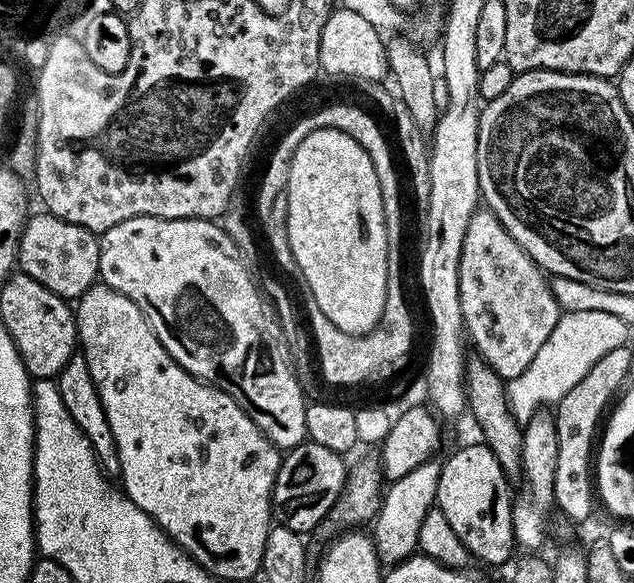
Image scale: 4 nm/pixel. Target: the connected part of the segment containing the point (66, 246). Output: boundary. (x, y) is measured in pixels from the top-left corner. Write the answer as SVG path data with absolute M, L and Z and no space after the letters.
M50 213L42 214L32 214L24 222L19 236L18 266L22 274L33 277L33 281L41 281L45 289L57 293L62 299L76 301L87 290L88 294L99 279L100 236Z

